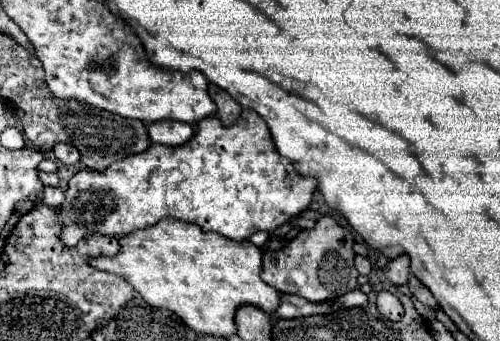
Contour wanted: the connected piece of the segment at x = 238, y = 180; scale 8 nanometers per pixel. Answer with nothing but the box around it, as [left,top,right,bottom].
[57,111,315,247]

